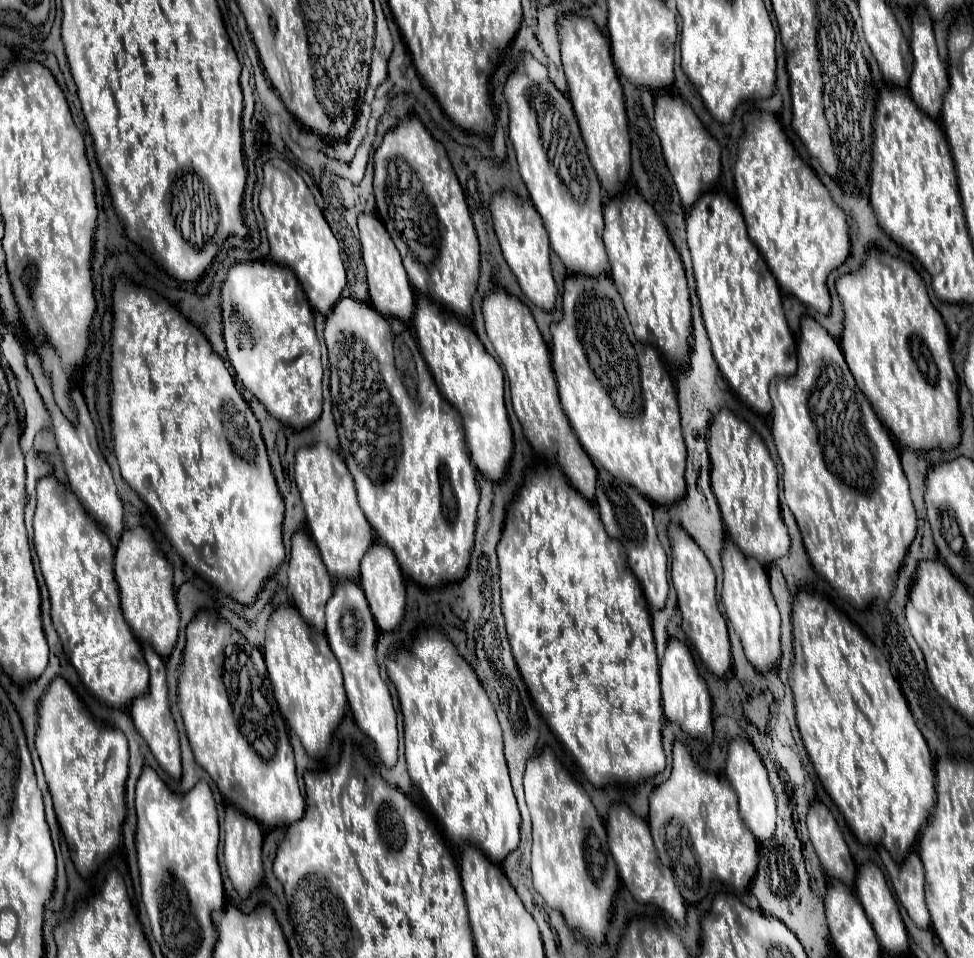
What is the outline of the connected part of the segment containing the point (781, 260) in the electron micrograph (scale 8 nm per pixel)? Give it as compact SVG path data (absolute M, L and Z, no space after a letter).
M774 115L746 117L746 135L740 139L734 183L748 235L764 255L780 289L828 315L832 299L826 279L850 255L846 215L832 201L816 173L798 157Z

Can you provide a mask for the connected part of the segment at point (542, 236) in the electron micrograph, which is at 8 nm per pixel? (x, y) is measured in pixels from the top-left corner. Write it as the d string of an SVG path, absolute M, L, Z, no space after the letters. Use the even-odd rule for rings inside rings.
M510 191L496 193L492 199L492 217L494 217L494 231L498 235L502 255L512 269L520 289L524 295L540 309L552 311L556 305L556 281L552 277L550 269L550 243L548 243L548 233L542 225L542 219L538 211L532 207L530 201L524 201L516 197Z

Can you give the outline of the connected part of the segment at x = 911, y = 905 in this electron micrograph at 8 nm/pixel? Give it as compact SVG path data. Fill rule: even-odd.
M878 849L882 863L890 875L892 887L908 911L910 919L920 927L930 927L930 913L924 901L924 867L918 855L910 855L902 865L896 865L886 849Z

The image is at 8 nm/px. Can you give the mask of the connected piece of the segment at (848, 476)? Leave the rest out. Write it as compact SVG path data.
M806 315L800 323L798 371L784 383L770 385L774 405L772 435L784 467L784 499L796 517L806 553L816 573L822 575L844 601L856 609L866 609L878 597L892 597L894 579L916 535L916 511L890 433L858 389L838 343L812 317Z

